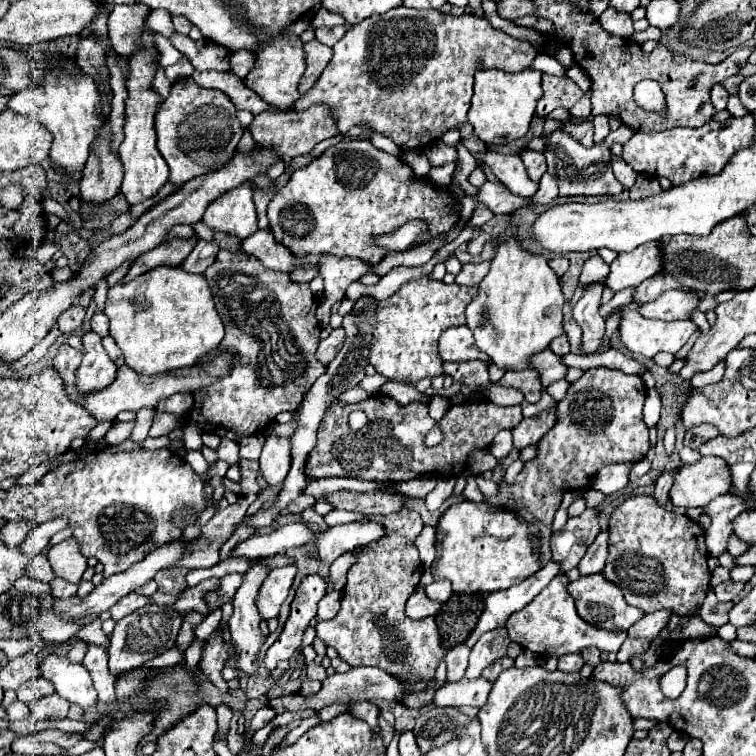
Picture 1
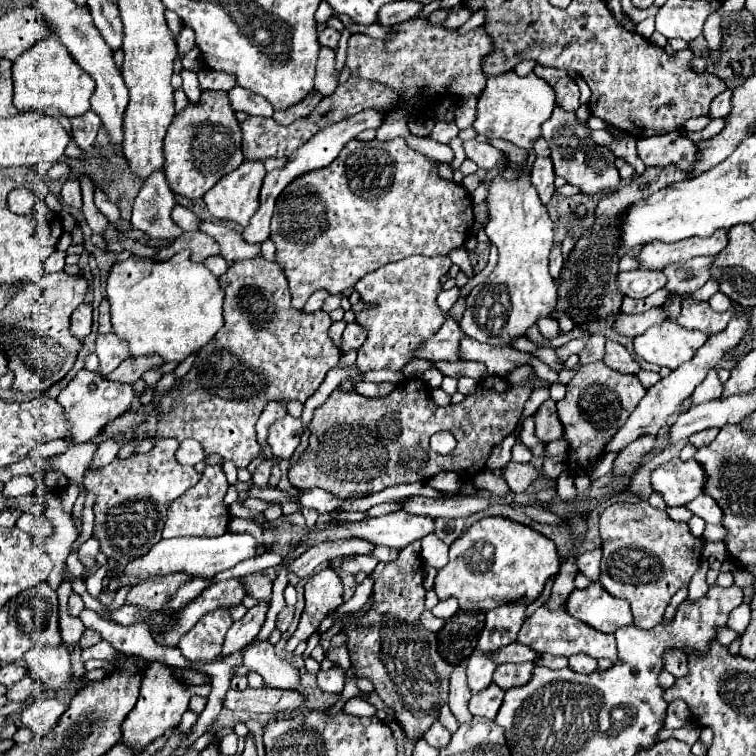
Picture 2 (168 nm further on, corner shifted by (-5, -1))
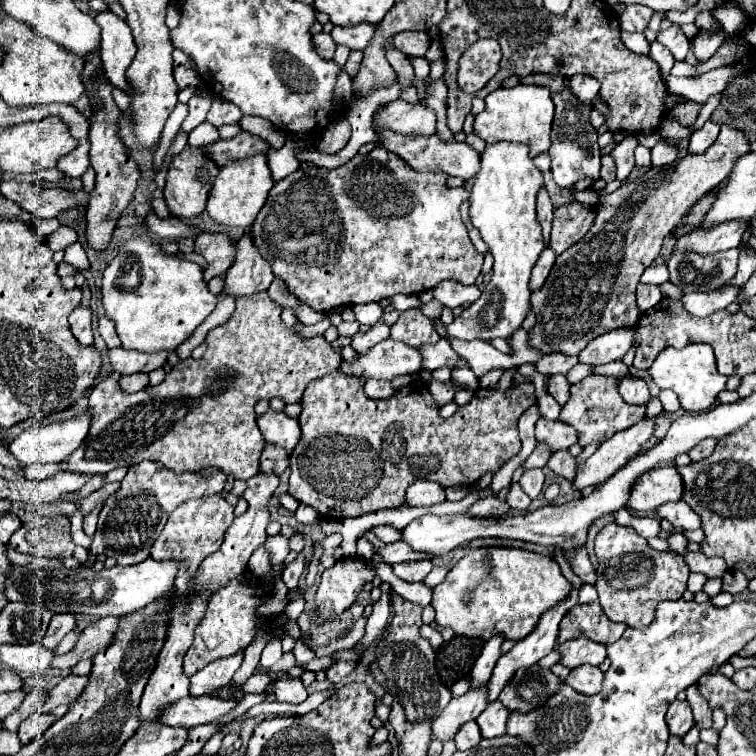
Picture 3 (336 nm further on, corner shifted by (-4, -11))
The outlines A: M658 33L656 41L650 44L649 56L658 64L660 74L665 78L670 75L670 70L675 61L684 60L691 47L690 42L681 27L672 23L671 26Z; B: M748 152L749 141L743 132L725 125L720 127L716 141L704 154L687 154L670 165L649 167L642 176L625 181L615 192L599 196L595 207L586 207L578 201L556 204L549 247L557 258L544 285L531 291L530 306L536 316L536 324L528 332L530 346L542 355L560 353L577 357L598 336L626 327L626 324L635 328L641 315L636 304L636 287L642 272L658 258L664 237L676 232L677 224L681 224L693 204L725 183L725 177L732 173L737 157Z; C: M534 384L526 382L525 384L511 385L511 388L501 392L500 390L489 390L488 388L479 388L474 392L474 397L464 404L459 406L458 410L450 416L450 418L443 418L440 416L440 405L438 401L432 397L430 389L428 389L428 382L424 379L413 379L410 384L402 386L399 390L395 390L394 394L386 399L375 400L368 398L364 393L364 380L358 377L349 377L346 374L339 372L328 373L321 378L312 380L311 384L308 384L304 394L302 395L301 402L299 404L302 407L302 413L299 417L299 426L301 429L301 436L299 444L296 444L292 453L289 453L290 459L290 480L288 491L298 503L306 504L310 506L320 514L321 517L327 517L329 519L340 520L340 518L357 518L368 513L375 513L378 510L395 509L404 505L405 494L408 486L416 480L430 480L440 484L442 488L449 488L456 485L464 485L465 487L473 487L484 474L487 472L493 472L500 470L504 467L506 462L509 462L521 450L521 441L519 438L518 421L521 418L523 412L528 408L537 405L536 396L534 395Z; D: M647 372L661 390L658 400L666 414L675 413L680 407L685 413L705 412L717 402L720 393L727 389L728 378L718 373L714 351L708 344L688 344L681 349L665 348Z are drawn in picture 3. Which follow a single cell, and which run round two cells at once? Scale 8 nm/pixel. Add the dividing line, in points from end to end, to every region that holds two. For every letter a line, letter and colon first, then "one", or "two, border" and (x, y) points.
A: two, border (656, 40), (667, 49), (676, 60)
B: two, border (596, 206), (595, 217), (592, 220), (591, 227), (581, 239), (557, 255)
C: one
D: two, border (661, 390), (665, 387), (671, 389), (681, 406)

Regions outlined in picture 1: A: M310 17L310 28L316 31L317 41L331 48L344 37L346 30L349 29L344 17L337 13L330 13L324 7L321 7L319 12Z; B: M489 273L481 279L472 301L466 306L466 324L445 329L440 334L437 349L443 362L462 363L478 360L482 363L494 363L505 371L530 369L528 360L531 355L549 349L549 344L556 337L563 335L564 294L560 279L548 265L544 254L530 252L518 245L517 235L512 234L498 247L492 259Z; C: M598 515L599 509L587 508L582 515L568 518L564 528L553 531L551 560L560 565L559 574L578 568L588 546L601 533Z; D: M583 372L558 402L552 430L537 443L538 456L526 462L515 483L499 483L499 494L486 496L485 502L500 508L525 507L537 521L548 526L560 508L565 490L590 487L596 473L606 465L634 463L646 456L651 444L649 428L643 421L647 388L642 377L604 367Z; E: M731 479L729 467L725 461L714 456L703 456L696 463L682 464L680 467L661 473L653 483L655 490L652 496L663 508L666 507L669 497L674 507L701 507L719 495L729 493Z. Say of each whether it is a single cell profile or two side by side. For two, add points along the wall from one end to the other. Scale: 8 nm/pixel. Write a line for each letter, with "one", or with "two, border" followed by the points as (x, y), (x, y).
A: two, border (346, 24), (330, 28), (328, 26), (320, 26), (314, 29)
B: two, border (466, 324), (475, 344), (491, 362)
C: one
D: one
E: two, border (678, 467), (669, 487), (669, 496)

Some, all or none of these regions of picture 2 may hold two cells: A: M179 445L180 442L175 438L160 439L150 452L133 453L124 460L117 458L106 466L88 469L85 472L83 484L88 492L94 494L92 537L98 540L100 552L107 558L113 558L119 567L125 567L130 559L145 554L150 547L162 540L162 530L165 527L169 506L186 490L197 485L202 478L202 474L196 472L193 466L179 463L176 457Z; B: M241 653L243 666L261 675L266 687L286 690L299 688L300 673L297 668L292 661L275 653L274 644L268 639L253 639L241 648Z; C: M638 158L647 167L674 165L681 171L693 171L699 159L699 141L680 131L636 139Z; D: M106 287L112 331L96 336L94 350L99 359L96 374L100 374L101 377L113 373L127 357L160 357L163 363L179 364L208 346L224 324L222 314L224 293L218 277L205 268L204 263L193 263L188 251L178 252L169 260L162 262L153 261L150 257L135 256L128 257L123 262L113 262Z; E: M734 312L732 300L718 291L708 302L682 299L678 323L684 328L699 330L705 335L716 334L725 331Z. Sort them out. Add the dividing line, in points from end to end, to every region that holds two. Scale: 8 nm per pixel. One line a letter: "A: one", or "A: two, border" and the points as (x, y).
A: one
B: one
C: one
D: two, border (112, 330), (126, 344), (130, 356)
E: two, border (708, 302), (717, 311), (724, 311), (732, 307)

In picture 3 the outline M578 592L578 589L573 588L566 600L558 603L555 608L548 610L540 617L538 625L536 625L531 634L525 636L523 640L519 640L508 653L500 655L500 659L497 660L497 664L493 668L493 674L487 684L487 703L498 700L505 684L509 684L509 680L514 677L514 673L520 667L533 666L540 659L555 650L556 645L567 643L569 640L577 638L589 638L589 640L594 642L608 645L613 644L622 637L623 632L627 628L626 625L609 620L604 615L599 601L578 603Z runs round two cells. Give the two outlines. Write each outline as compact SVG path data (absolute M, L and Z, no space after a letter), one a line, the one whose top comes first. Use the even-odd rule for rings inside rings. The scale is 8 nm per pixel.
M573 588L566 600L558 603L555 608L548 610L548 612L540 617L538 625L536 625L536 628L534 628L531 634L525 636L523 640L519 640L519 642L513 646L514 648L510 649L508 653L500 655L500 659L497 660L497 664L495 668L493 668L493 674L487 684L487 703L498 700L500 692L502 692L505 684L509 684L509 680L514 677L514 673L517 672L520 667L533 666L539 662L540 659L555 650L560 622L565 614L569 612L573 606L578 604L578 592L578 589Z
M599 601L578 603L562 618L557 645L577 638L589 638L603 645L613 644L626 628L625 624L609 620Z

